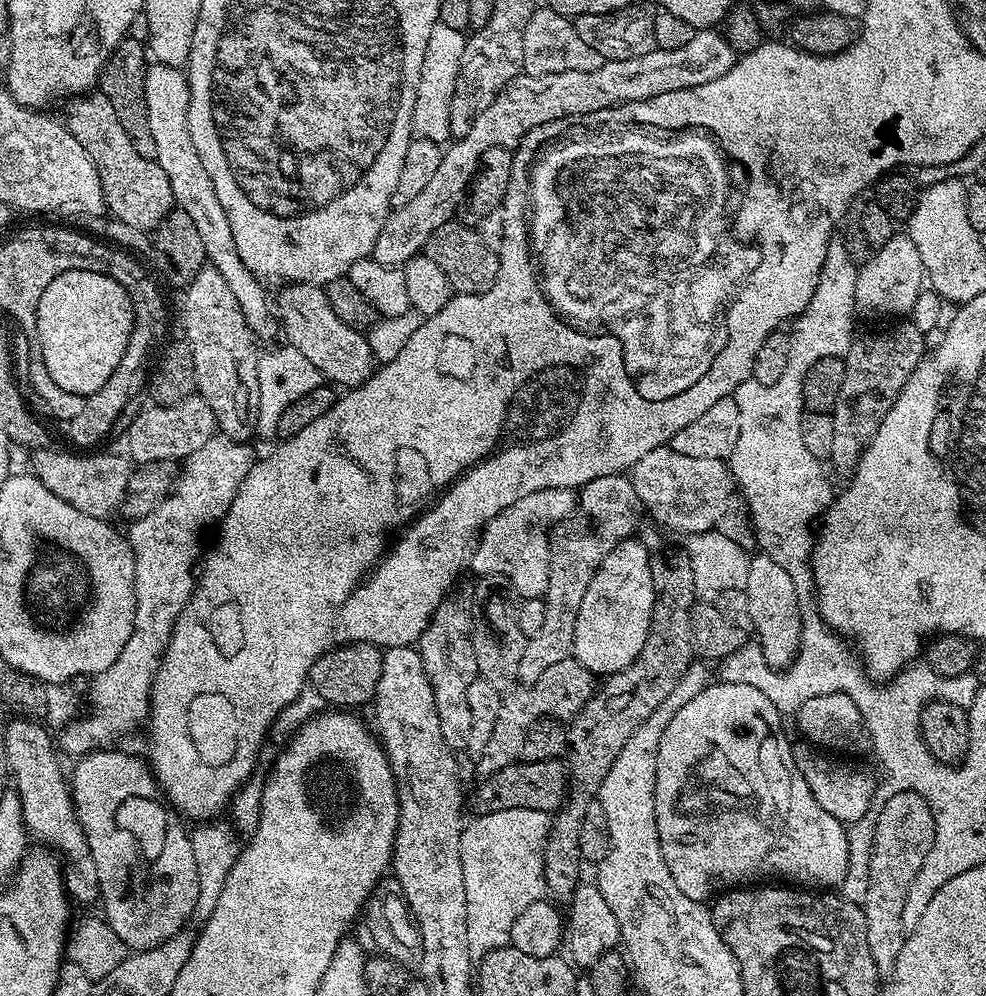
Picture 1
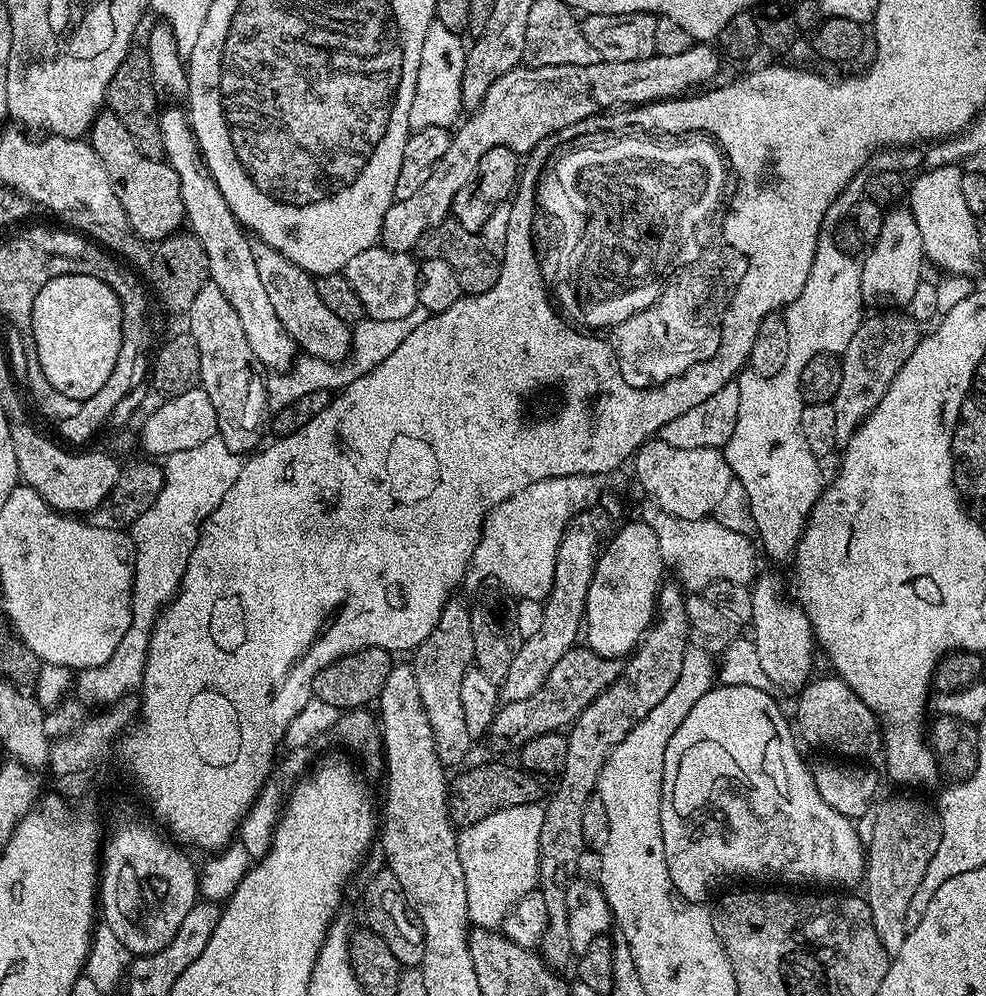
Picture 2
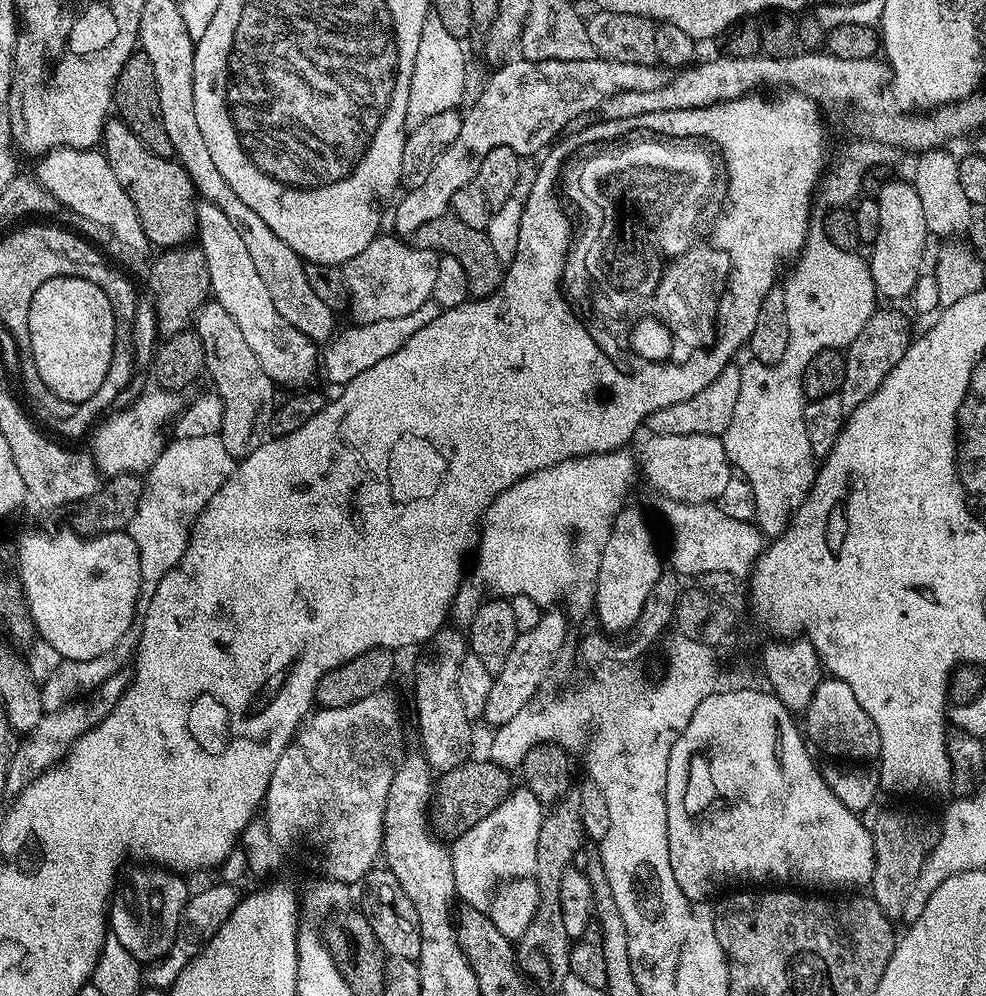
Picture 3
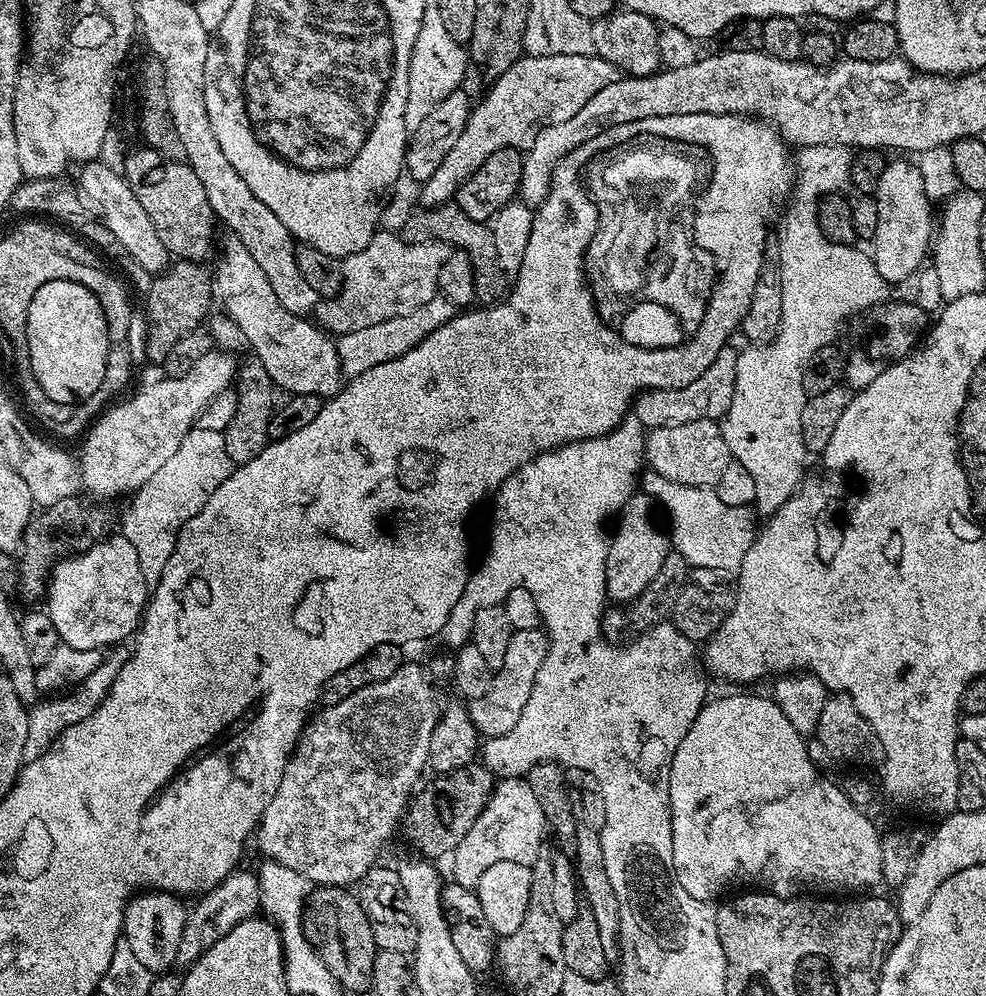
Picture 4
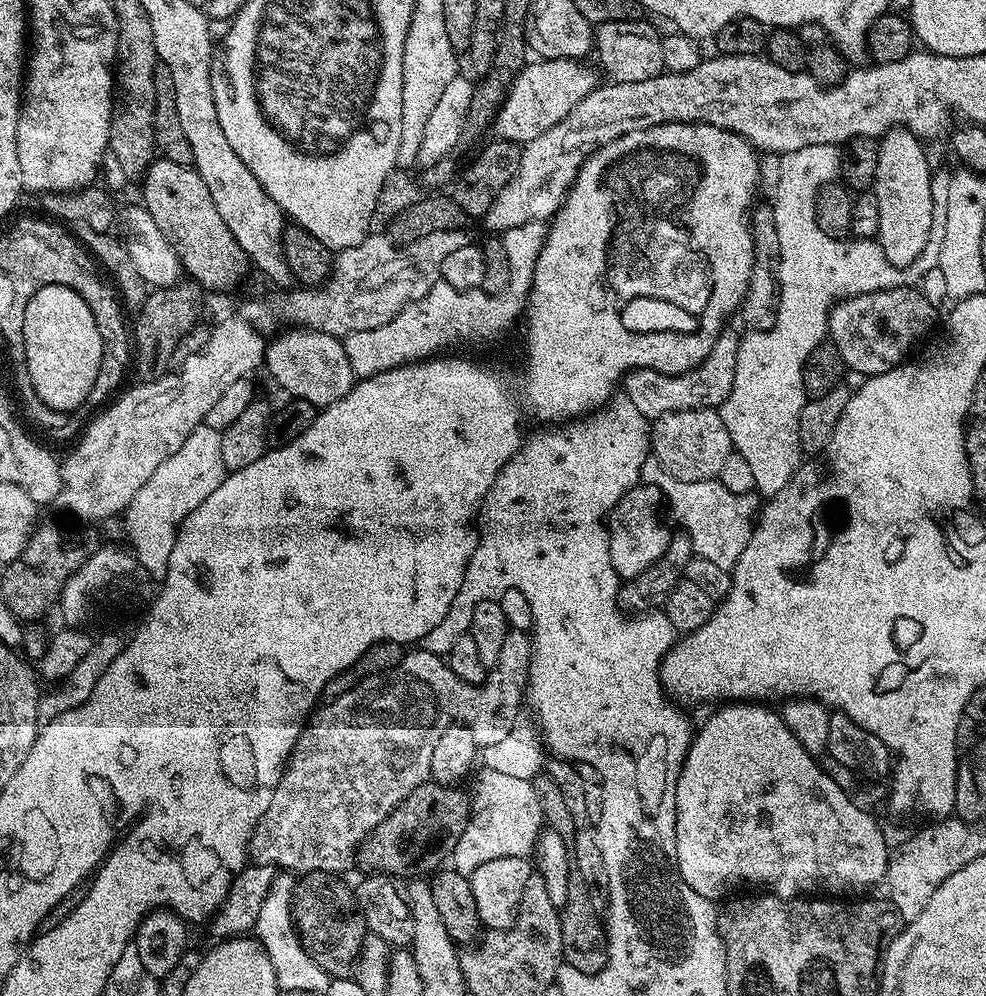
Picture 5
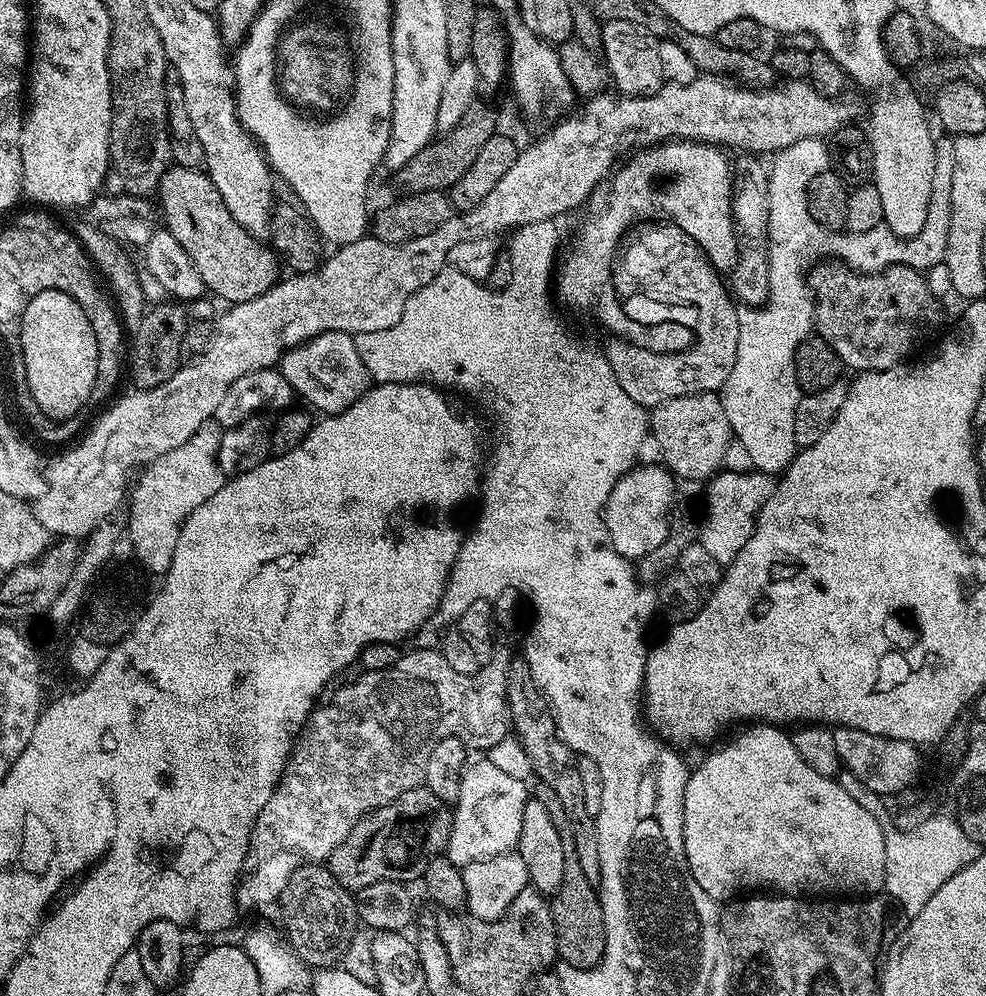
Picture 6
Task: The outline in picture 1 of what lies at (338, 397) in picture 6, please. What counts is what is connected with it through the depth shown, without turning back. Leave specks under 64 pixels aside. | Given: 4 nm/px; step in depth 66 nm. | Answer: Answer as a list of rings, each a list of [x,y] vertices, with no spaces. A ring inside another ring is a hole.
[[[153,63],[146,74],[144,93],[146,114],[150,118],[150,134],[154,138],[155,161],[158,166],[162,166],[162,170],[166,170],[166,178],[170,178],[170,190],[176,199],[175,207],[190,214],[202,238],[207,263],[216,268],[222,278],[226,278],[234,298],[238,298],[238,306],[248,327],[253,333],[260,334],[268,328],[270,296],[264,293],[264,286],[258,277],[242,262],[238,246],[234,246],[234,232],[230,230],[226,210],[222,210],[222,202],[218,202],[218,194],[214,194],[214,182],[210,182],[210,174],[206,174],[206,166],[202,166],[202,158],[198,158],[198,150],[194,150],[194,138],[190,138],[188,125],[188,77],[179,68]]]

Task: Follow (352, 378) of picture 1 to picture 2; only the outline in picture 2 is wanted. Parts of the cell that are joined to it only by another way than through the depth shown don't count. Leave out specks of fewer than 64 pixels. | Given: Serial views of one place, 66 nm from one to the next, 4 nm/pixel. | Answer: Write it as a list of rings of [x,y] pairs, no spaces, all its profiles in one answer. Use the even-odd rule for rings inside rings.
[[[253,243],[252,253],[254,266],[258,266],[258,278],[262,278],[262,286],[274,306],[274,314],[278,314],[278,322],[282,322],[286,334],[294,338],[297,349],[305,356],[322,358],[331,364],[346,360],[352,348],[352,328],[342,322],[342,318],[337,318],[322,303],[322,298],[318,298],[314,277],[265,244]]]

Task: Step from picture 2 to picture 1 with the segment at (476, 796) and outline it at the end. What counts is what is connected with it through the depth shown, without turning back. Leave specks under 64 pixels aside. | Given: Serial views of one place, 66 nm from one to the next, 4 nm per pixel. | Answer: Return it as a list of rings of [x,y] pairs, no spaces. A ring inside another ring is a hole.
[[[547,760],[546,762],[517,763],[498,770],[498,774],[490,774],[479,781],[476,793],[471,793],[470,800],[476,803],[476,812],[479,815],[494,814],[498,810],[538,810],[555,814],[560,811],[566,799],[568,777],[566,768],[560,760]]]

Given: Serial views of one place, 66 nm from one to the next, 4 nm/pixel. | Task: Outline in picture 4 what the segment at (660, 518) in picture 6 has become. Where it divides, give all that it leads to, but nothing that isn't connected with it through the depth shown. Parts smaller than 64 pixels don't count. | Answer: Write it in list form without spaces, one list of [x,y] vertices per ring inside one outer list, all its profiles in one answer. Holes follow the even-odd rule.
[[[634,494],[620,507],[619,513],[615,517],[616,529],[611,529],[608,553],[606,554],[606,590],[609,601],[631,602],[634,598],[638,598],[638,594],[642,594],[642,590],[646,590],[646,586],[650,586],[650,581],[658,575],[658,569],[662,566],[662,562],[666,562],[670,551],[670,536],[667,531],[659,532],[656,529],[656,524],[652,521],[652,508],[654,509],[652,497]]]

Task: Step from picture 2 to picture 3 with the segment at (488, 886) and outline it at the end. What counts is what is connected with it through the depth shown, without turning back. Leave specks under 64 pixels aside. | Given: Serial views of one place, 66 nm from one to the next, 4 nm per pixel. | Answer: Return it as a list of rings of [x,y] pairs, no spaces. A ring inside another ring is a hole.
[[[517,787],[498,806],[486,814],[478,826],[470,826],[466,834],[451,841],[456,895],[469,908],[487,909],[498,882],[509,878],[532,876],[538,858],[538,830],[544,821],[546,808],[530,789]]]

